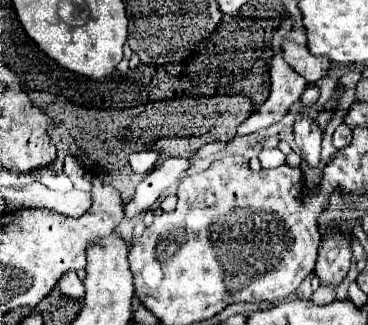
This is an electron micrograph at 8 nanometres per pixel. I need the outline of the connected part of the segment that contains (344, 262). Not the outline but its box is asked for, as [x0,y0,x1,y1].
[315,232,351,286]

